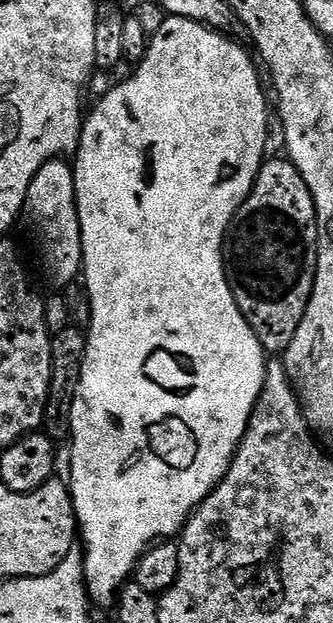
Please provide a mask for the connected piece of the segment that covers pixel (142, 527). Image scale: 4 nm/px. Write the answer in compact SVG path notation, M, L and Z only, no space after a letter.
M165 17L158 32L151 35L144 58L133 69L136 71L125 82L123 79L107 96L99 99L89 114L87 111L82 122L80 145L74 151L74 169L76 207L84 249L82 278L88 281L86 298L92 307L92 324L86 330L86 360L82 364L82 380L78 384L72 409L70 491L71 509L84 533L82 549L86 594L95 605L97 602L100 606L111 607L119 595L120 587L133 577L136 563L148 547L161 540L175 539L187 524L188 517L226 476L240 441L244 439L248 421L256 410L256 401L260 399L268 375L265 348L242 316L232 295L228 274L224 271L224 239L228 236L228 225L232 223L236 209L251 195L256 173L266 158L264 149L268 146L270 102L264 99L266 86L260 83L261 71L253 55L249 54L240 50L238 43L231 42L228 36L210 26L189 18Z

